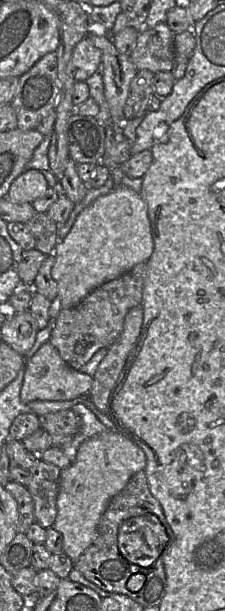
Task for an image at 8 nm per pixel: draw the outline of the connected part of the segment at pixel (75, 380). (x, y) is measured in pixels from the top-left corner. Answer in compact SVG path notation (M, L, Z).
M48 341L25 363L24 381L20 392L23 403L32 401L67 401L87 396L93 385L93 378L69 367L58 350Z

